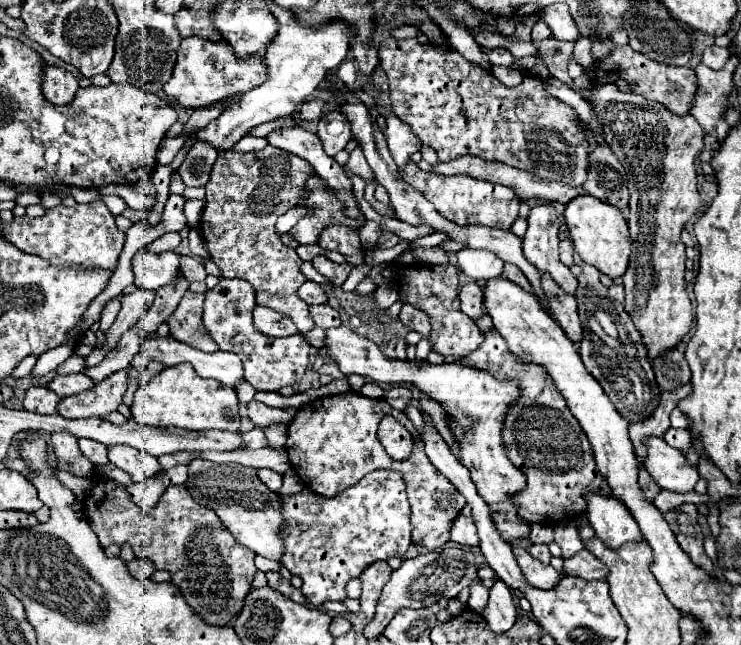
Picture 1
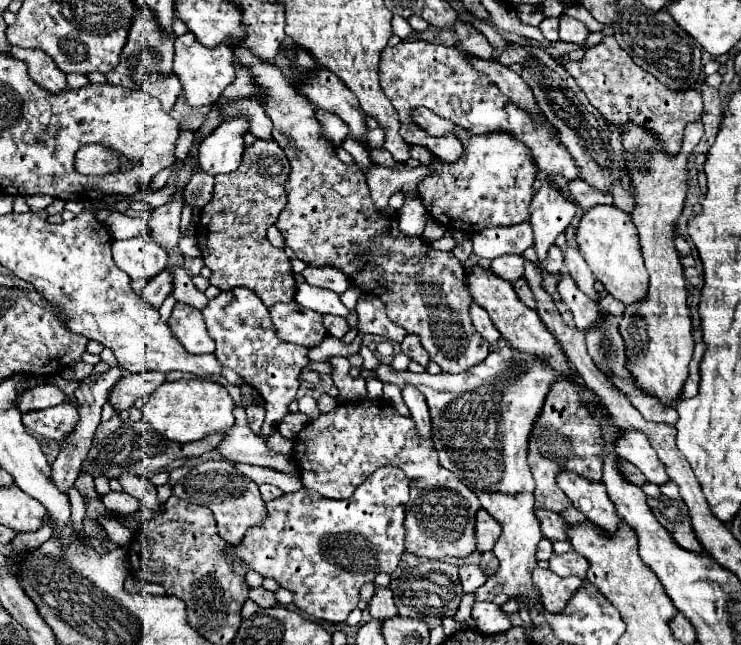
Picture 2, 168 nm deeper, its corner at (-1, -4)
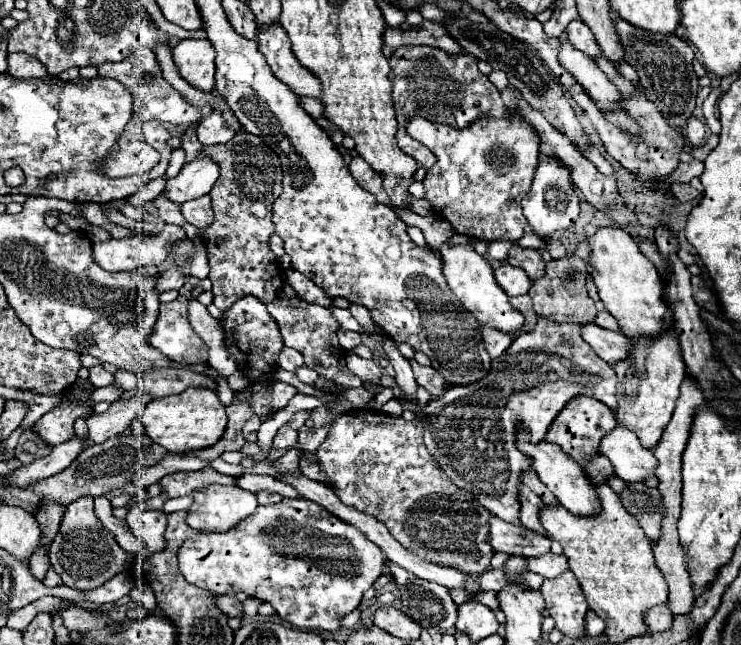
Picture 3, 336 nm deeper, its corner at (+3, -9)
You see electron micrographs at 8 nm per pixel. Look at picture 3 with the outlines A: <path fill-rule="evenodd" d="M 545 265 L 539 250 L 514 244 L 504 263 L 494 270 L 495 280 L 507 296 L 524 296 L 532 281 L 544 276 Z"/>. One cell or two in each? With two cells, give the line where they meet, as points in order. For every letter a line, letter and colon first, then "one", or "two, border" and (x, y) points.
A: two, border (504, 263), (520, 267), (531, 281)

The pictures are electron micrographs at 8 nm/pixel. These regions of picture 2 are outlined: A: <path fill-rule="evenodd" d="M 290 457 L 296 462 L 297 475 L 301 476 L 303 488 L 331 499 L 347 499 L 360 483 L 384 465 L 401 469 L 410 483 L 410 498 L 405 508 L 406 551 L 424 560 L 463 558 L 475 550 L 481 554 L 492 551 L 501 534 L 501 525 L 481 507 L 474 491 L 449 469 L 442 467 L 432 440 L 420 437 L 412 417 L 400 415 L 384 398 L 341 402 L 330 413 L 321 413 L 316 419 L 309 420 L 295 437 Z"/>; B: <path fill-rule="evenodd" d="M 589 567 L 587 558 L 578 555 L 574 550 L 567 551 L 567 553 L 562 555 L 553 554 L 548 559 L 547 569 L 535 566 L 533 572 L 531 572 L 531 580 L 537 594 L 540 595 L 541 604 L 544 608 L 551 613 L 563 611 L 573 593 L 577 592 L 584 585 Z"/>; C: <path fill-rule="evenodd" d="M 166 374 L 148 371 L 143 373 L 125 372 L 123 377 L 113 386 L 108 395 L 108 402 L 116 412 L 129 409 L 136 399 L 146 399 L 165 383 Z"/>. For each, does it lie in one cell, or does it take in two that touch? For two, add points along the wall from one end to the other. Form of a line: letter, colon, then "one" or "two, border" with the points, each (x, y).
A: two, border (481, 508), (474, 517), (473, 535), (476, 549)
B: two, border (548, 568), (560, 576), (576, 575), (584, 580)
C: one

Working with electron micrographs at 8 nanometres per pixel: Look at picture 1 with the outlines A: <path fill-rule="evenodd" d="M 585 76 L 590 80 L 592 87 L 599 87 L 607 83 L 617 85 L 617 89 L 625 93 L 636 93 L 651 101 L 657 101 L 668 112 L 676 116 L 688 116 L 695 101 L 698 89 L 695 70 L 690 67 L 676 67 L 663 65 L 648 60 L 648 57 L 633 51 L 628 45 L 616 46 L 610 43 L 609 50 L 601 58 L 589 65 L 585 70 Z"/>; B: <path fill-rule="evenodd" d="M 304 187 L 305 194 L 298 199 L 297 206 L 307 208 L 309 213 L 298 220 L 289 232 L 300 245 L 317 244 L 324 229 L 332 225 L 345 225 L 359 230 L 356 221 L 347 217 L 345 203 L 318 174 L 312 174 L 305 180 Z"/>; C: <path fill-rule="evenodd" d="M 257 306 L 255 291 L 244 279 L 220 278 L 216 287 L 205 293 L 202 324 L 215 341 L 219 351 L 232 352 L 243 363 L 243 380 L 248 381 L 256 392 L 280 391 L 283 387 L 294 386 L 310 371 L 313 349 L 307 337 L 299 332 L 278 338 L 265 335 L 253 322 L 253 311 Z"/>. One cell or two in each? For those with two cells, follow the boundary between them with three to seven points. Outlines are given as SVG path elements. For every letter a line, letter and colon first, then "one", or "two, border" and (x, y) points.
A: one
B: one
C: one

